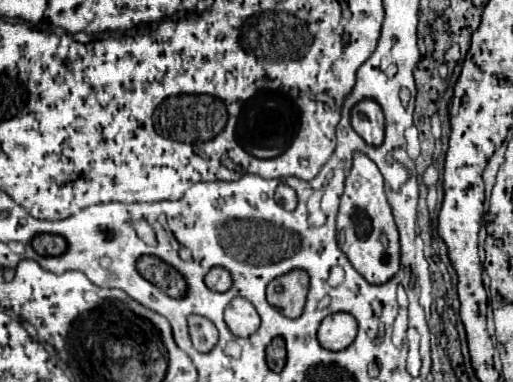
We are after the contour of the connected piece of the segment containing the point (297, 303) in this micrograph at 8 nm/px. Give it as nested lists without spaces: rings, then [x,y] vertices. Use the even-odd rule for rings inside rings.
[[[294,269],[268,285],[268,303],[290,319],[302,315],[306,295],[308,295],[308,273],[300,269]],[[276,287],[280,287],[282,291],[276,291]]]

